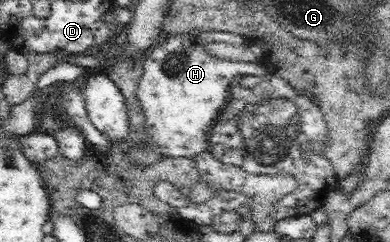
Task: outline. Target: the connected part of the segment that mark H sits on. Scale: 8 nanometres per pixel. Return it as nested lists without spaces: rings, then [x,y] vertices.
[[[188,33],[166,36],[153,46],[142,59],[143,74],[138,82],[137,97],[145,116],[147,139],[145,149],[138,146],[127,154],[127,159],[134,165],[146,165],[157,162],[161,157],[188,157],[208,150],[206,133],[214,124],[214,120],[229,99],[229,88],[238,78],[245,75],[264,77],[268,73],[267,66],[260,59],[257,63],[242,63],[230,59],[218,59],[210,55],[200,38]]]

